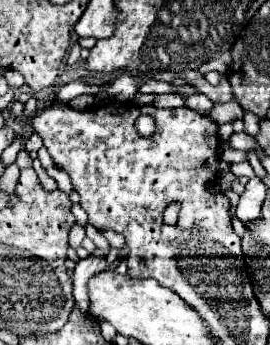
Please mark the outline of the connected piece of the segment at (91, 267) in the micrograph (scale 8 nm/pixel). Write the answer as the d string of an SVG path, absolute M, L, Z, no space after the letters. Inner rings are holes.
M95 248L89 258L85 260L79 260L77 266L75 266L75 274L73 274L73 296L75 296L75 302L79 306L81 312L89 312L89 296L87 296L87 280L91 276L95 276L97 272L105 270L107 268L107 258L109 250L101 250L101 248Z

